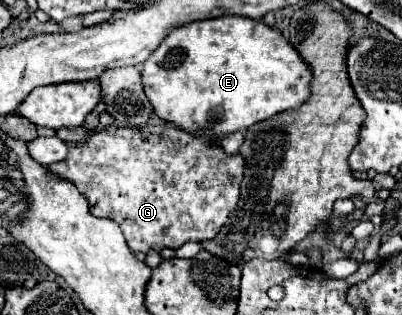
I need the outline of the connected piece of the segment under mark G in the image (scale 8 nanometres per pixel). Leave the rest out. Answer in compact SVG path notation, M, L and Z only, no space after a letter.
M145 124L141 128L109 126L93 132L81 146L71 146L69 154L47 170L61 180L73 182L87 198L93 216L117 222L125 234L127 246L133 252L147 254L151 248L157 252L163 248L177 250L185 242L215 238L229 214L237 208L243 158L239 154L227 154L219 144L205 142L169 124Z

